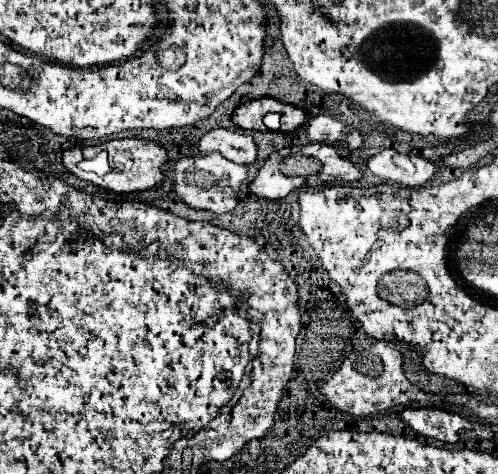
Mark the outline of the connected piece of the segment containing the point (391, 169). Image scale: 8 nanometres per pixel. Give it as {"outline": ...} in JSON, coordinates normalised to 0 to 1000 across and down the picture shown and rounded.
{"outline":[[[765,316],[757,329],[737,338],[737,350],[753,371],[805,392],[845,392],[882,367],[873,342],[833,325],[825,333],[797,316]]]}

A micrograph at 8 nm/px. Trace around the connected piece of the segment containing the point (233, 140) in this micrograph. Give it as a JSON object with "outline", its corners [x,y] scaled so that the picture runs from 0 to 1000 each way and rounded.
{"outline":[[[432,270],[404,291],[400,316],[404,325],[440,321],[472,346],[508,346],[516,338],[516,304],[504,278],[484,283],[452,270]]]}

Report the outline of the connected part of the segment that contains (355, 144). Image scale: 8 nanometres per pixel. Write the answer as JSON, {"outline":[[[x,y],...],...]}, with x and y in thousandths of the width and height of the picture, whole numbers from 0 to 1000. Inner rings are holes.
{"outline":[[[633,245],[612,266],[612,274],[616,274],[620,300],[661,304],[661,308],[673,308],[681,316],[725,312],[725,304],[729,304],[729,283],[709,278],[705,266],[693,266],[665,245]]]}

